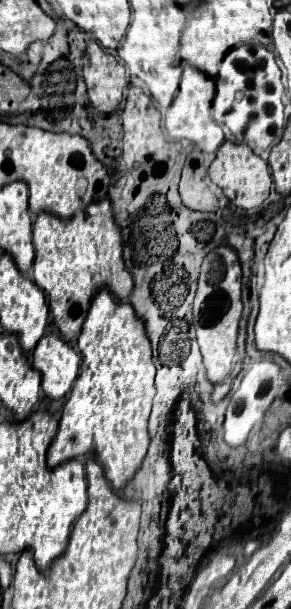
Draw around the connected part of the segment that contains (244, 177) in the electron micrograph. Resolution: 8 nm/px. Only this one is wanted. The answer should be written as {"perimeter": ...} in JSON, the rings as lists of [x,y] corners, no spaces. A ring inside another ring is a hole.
{"perimeter":[[[225,142],[215,160],[209,166],[209,178],[215,186],[219,186],[225,194],[225,198],[229,202],[233,202],[237,208],[251,212],[263,206],[263,202],[267,200],[267,196],[271,194],[271,186],[273,186],[273,178],[269,174],[269,166],[265,160],[261,160],[259,156],[255,156],[251,152],[249,146],[241,146],[241,144],[233,144],[233,142]]]}

